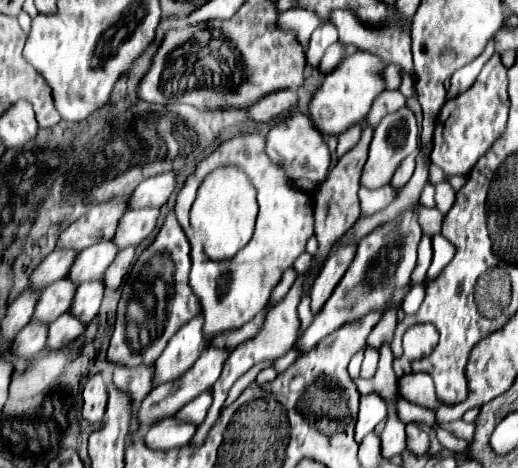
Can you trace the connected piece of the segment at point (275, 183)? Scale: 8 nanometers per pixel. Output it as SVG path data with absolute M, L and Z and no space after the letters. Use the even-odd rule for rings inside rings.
M261 134L235 136L219 144L211 154L207 154L197 164L197 170L179 188L175 216L191 242L191 262L193 262L191 288L201 298L203 318L205 318L203 334L209 342L221 332L241 328L267 304L269 294L279 284L283 272L305 250L307 240L313 236L313 224L315 224L313 200L309 198L307 192L299 192L297 188L293 188L289 180L281 180L281 168L269 160L265 152L265 136ZM219 166L241 168L255 186L259 200L259 214L253 238L235 258L225 262L209 260L203 252L201 240L193 240L193 230L189 226L189 208L195 200L195 192L203 182L203 178Z

